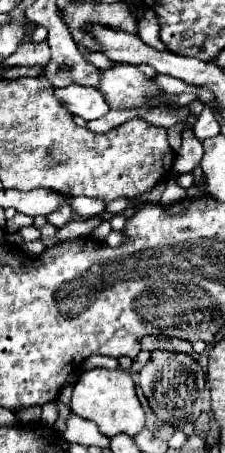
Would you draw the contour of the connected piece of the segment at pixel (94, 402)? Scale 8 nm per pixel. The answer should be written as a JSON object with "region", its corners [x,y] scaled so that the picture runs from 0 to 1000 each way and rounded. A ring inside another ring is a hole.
{"region":[[[396,815],[369,819],[324,854],[316,907],[369,925],[413,929],[440,951],[476,965],[511,965],[529,956],[609,960],[644,943],[644,907],[600,872],[600,845],[582,828],[547,815]]]}

